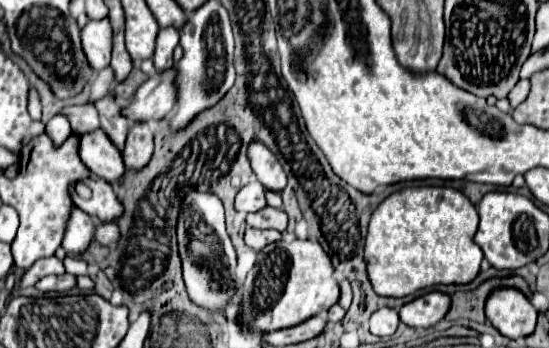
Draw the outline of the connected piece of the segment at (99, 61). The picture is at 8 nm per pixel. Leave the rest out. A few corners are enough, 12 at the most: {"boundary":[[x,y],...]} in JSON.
{"boundary":[[90,19],[82,47],[94,71],[110,63],[110,19]]}

